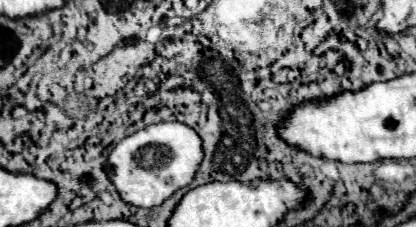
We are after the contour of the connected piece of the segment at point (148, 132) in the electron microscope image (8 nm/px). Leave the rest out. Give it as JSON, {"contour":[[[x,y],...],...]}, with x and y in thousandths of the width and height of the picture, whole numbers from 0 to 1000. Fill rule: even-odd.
{"contour":[[[380,537],[380,546],[351,555],[332,581],[322,581],[317,599],[298,608],[269,661],[269,678],[260,696],[260,749],[264,749],[264,775],[298,890],[327,899],[337,916],[370,916],[370,907],[385,907],[394,881],[404,881],[423,837],[452,819],[466,793],[486,705],[490,705],[486,608],[466,564],[457,564],[442,537]]]}

